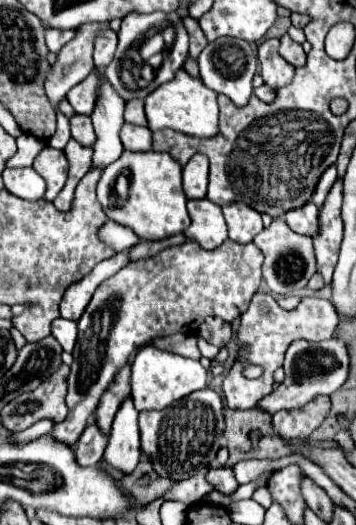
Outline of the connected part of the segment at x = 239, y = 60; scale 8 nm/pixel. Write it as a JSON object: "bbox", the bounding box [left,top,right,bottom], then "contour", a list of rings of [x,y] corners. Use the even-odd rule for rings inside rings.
{"bbox":[197,38,257,108],"contour":[[[219,38],[219,40],[207,44],[207,48],[201,52],[197,62],[199,62],[201,80],[207,88],[215,90],[217,94],[227,96],[239,108],[243,108],[249,102],[249,98],[253,94],[251,80],[253,80],[255,68],[257,68],[257,54],[249,42],[237,40],[237,38]]]}

